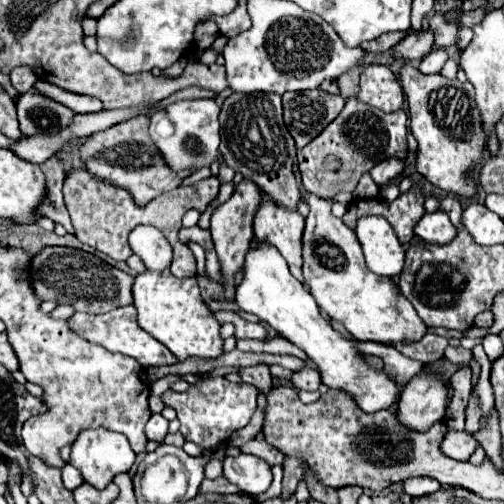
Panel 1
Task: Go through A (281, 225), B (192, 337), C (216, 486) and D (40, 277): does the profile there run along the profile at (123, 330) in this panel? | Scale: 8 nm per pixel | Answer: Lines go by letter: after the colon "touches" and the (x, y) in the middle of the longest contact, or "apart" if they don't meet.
A: apart
B: touches (151, 334)
C: apart
D: touches (104, 312)

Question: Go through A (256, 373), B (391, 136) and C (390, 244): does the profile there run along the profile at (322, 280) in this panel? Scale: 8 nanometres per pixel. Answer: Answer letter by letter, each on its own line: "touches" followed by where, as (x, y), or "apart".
A: apart
B: touches (328, 196)
C: touches (365, 261)

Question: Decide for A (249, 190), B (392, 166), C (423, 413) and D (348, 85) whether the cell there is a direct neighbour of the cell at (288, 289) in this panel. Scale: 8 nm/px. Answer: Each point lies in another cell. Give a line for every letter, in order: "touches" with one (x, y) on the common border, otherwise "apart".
A: touches (245, 257)
B: apart
C: touches (401, 393)
D: apart

